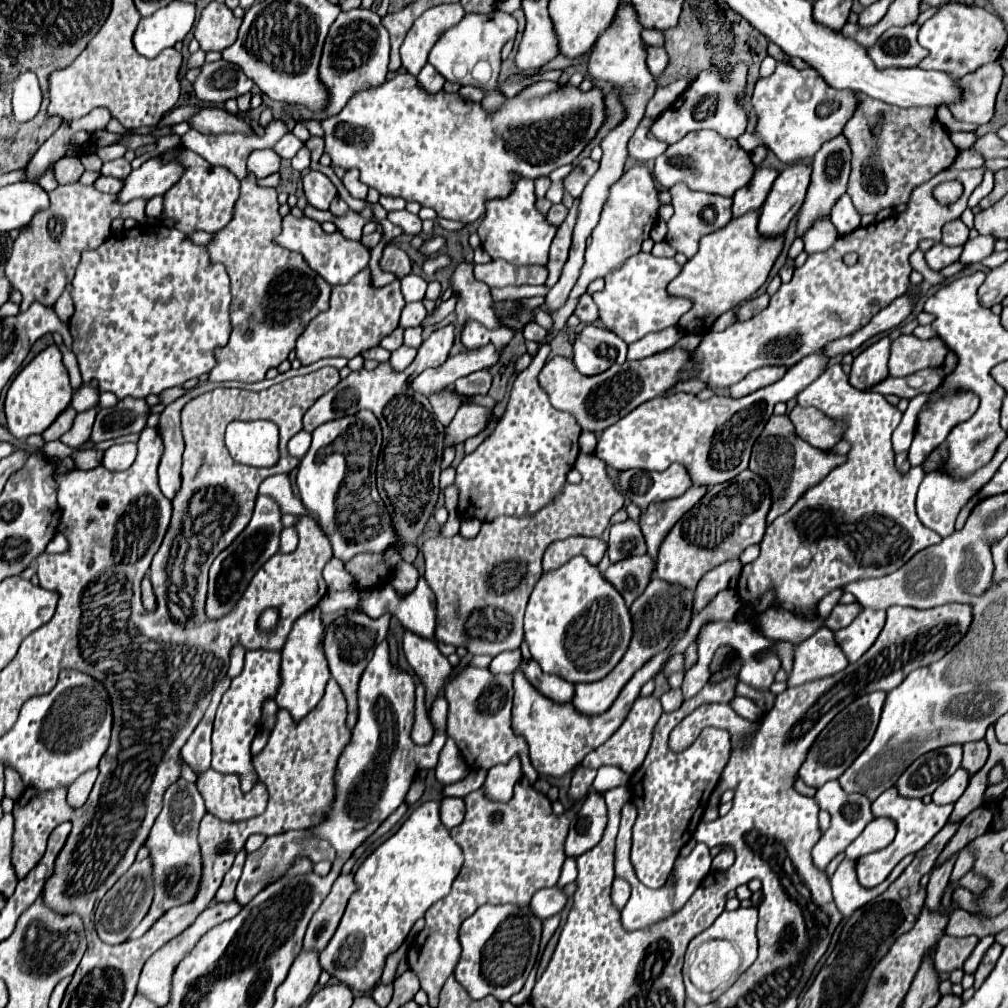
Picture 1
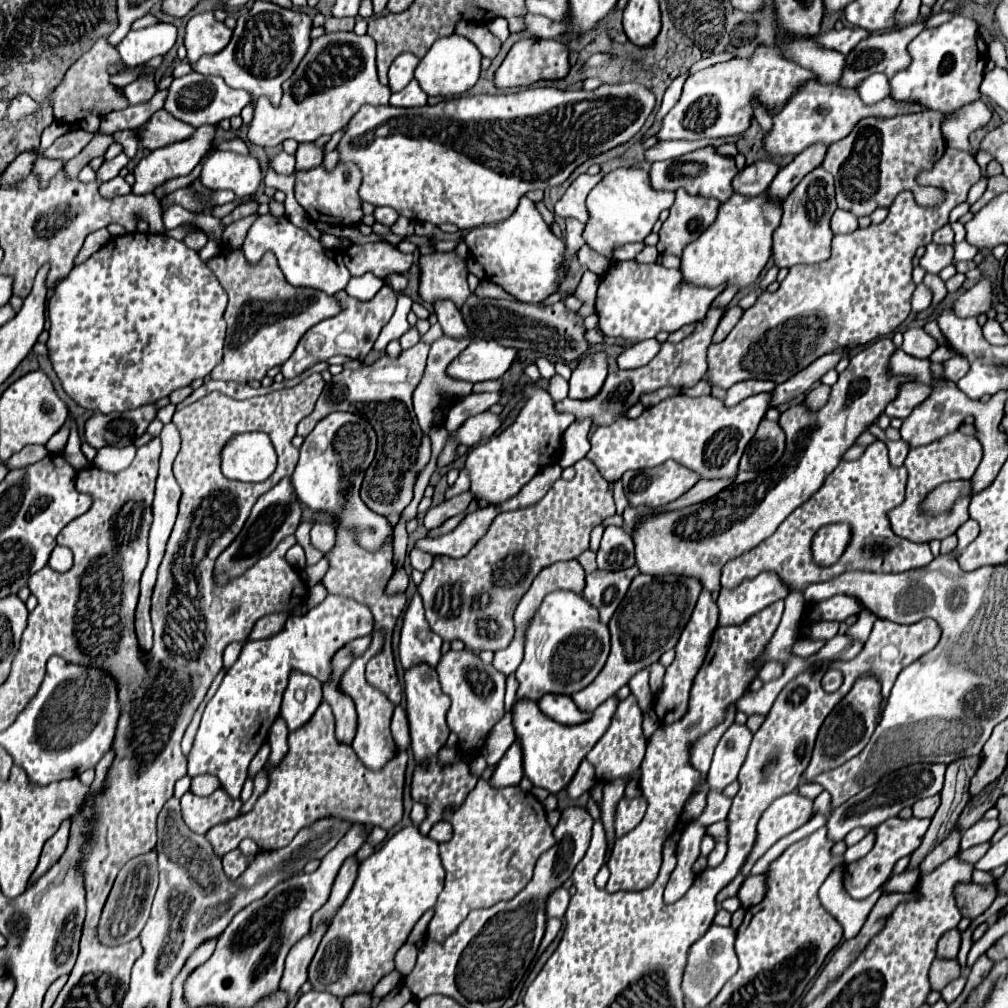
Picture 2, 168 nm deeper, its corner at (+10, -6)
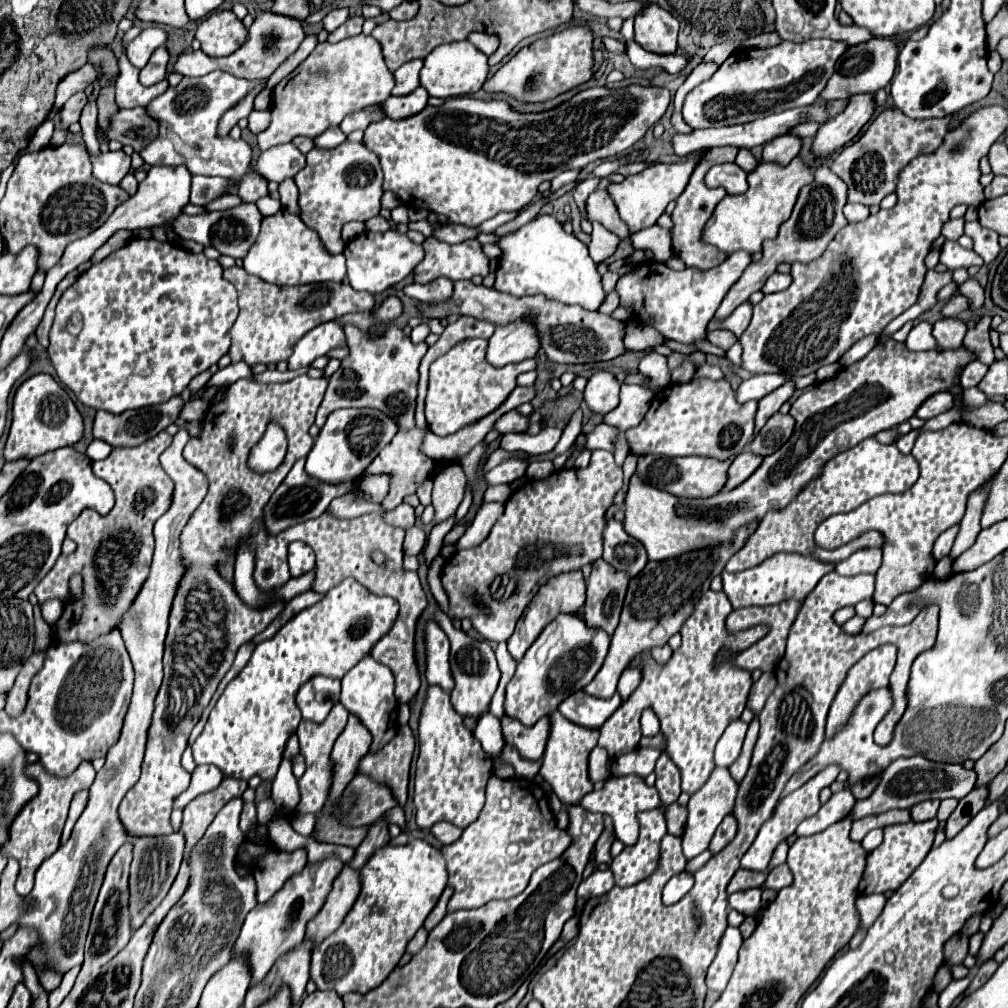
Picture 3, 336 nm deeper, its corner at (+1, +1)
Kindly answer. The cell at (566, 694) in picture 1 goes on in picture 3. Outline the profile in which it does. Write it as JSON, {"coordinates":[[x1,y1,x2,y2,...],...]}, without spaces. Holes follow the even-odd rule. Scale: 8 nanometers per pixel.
{"coordinates":[[574,692,558,706,558,712,574,724,586,728,600,728,620,704,622,698,618,694,614,694,608,700,602,700,602,698,588,696,586,692]]}

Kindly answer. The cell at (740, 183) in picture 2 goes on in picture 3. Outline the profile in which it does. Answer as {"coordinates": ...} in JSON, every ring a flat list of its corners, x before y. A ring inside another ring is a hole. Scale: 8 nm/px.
{"coordinates":[[784,134,784,136,774,138,770,144,764,144,762,162,776,162,776,164,786,166,792,162,798,150,800,150,800,138,792,134]]}

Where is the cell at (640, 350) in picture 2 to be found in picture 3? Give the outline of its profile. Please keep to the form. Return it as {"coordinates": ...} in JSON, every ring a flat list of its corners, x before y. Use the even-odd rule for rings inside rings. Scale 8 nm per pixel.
{"coordinates":[[648,350,644,352,642,360,640,360,640,366,638,370,650,378,650,388,652,390,658,390,658,388,664,388,666,384,670,384,670,372,668,372,668,366,666,366,666,358,654,350]]}

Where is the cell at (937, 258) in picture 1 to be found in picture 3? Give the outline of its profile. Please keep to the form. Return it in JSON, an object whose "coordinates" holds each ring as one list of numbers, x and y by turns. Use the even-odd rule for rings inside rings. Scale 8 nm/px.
{"coordinates":[[954,240,944,242,944,246,940,250,940,262,950,270,962,268,962,266,970,268,970,266,982,266,984,264,984,260,974,250,964,250]]}

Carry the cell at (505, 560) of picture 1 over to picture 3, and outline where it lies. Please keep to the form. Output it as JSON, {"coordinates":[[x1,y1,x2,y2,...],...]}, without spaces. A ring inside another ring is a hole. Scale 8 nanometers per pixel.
{"coordinates":[[592,450,592,460,588,468,556,470,544,480,530,480,506,502,502,518,494,524,490,536,476,548,454,552,442,568,442,588,448,594,448,616,450,618,470,618,474,630,482,640,506,642,518,618,522,616,530,598,538,592,540,584,550,576,578,570,588,562,602,556,602,540,606,530,606,510,612,506,616,492,622,488,622,468,614,464,614,456,606,450]]}

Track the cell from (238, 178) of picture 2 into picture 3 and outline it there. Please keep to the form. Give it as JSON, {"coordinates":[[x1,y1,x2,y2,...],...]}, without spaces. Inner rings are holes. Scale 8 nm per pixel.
{"coordinates":[[214,70,200,78,182,78,178,86,168,88,162,96,154,98,146,106,150,116,160,122,160,136,150,146,140,150,140,156,150,166,186,164,192,175,238,180,238,196,244,202,256,202,268,194,268,182,252,170,252,148,244,140,218,138,214,124,218,124,226,110,234,108,234,104,238,104,248,96,248,92,262,84,266,84,266,80,244,80,222,70]]}

